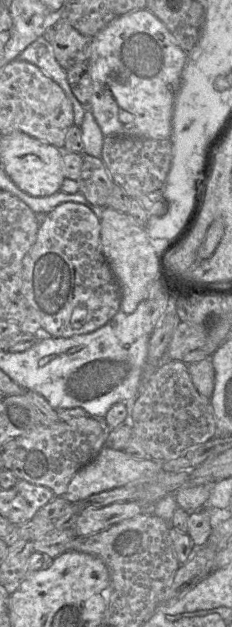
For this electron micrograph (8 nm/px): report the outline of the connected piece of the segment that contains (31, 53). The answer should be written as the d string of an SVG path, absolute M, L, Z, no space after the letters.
M40 36L20 53L18 59L36 65L47 77L51 78L61 87L72 104L74 125L80 127L83 122L85 107L73 94L66 71L55 58L53 45L43 36Z

